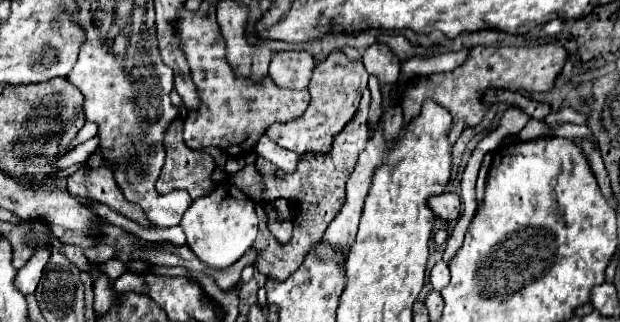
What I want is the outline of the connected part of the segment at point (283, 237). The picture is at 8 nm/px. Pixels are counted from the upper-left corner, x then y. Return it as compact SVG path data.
M264 204L268 215L268 228L271 233L278 239L280 244L286 244L292 237L293 224L289 220L278 220L278 215L274 212L272 204Z

